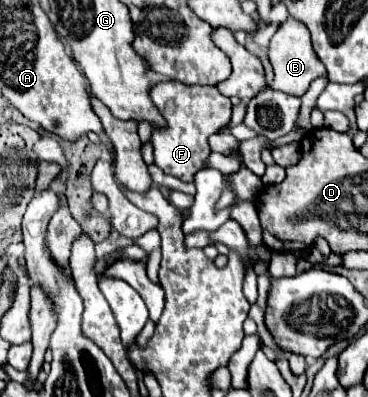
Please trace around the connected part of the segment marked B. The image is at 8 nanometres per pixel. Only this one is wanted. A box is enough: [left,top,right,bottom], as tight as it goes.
[267,18,327,98]

